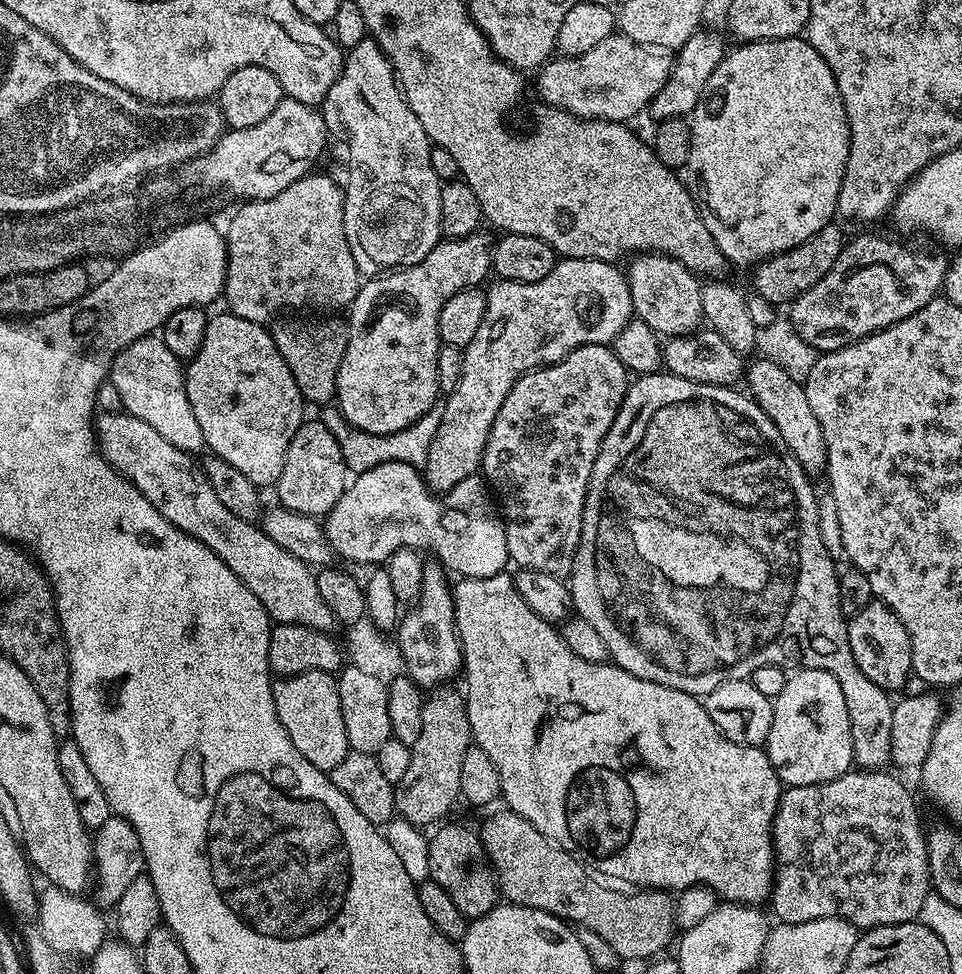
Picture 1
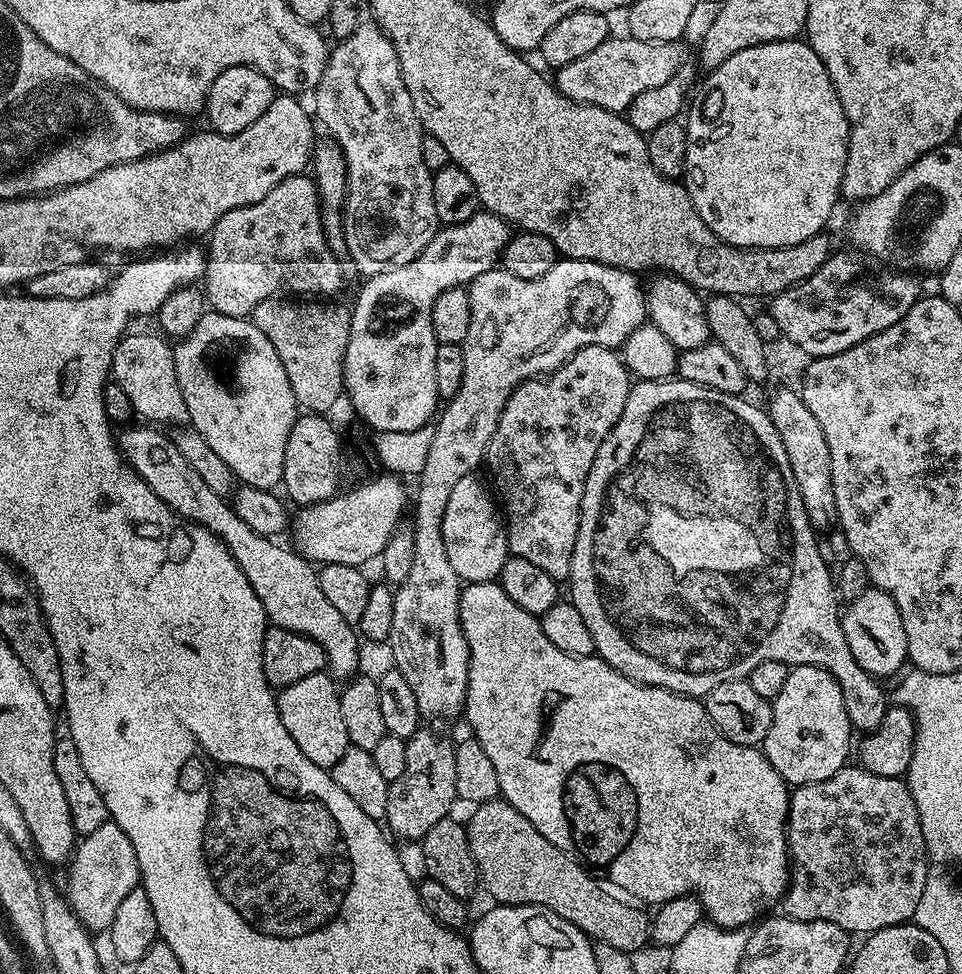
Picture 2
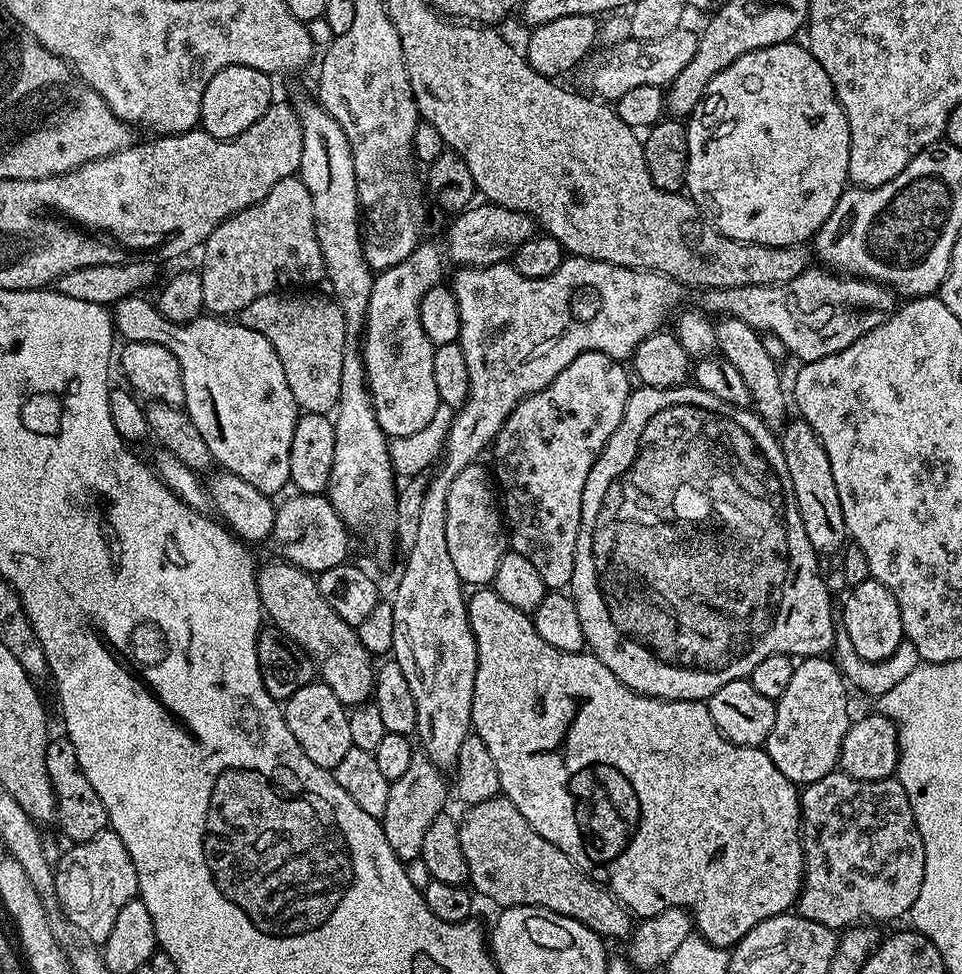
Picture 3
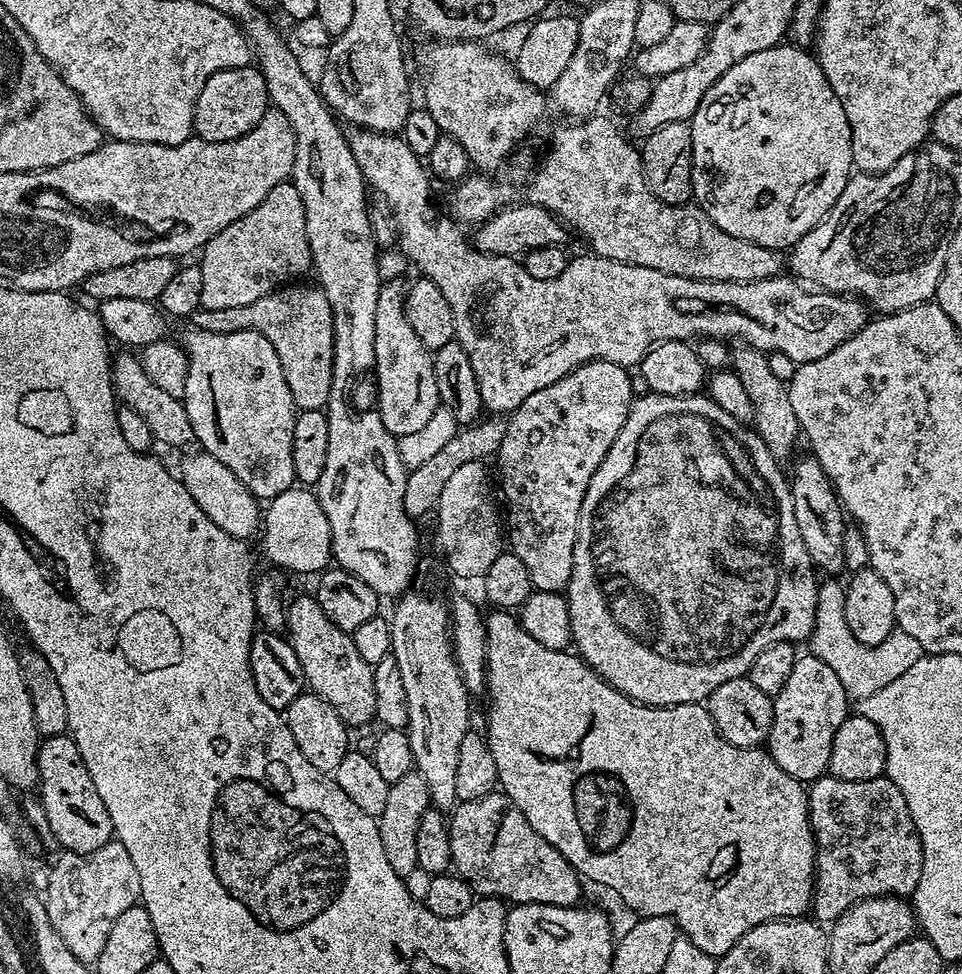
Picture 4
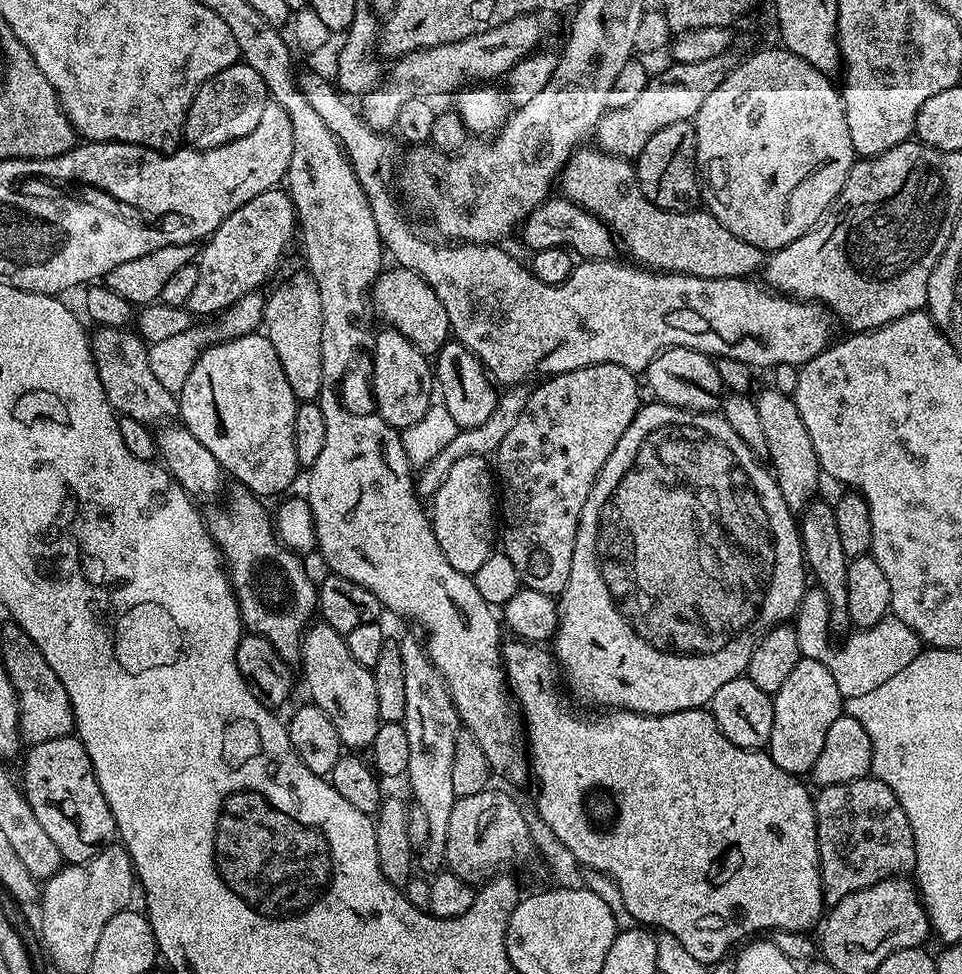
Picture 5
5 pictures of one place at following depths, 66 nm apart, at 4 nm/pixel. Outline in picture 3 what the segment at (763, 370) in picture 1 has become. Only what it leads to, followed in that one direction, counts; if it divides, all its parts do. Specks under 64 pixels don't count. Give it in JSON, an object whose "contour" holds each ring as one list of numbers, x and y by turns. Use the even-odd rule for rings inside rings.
{"contour":[[792,418,779,433,782,458,786,458,786,470,790,470,790,486,798,502,798,514,802,514,802,526,806,526,806,538,817,554,839,553,845,547,848,531,846,518,842,518,842,502,838,502,838,486,834,486,834,474,830,471,830,458,826,458,826,446,814,434,805,420]]}

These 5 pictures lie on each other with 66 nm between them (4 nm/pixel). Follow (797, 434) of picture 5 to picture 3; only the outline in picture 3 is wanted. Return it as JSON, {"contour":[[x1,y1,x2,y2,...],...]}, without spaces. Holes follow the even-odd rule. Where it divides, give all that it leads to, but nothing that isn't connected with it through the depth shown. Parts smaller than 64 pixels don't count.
{"contour":[[726,316,715,321,716,333,718,334,719,355,731,362,742,374,746,381,746,390,750,390,752,399,751,407,757,416,773,430,783,429,790,413,790,396,782,388,780,381,781,365,765,351,762,346,762,335,756,329,751,328,746,322,742,322,733,316]]}

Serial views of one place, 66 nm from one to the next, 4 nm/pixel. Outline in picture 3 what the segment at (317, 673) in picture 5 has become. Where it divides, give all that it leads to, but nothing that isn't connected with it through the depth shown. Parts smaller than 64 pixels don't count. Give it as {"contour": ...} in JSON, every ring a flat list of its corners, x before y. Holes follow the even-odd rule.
{"contour":[[272,558,269,564,259,565,256,574,256,593,260,595,260,607,265,617,272,616,270,620,271,627,278,629,282,634,286,634,286,638,290,638,295,644,298,645,303,652,312,659,319,679,326,686,330,686,330,690,334,690,334,695,338,697,338,702,342,702,345,706,355,706,363,704,373,695,374,692,374,660,373,657,369,656,366,646,362,646,362,642,358,642,358,634,356,629,350,627,346,622,342,622,342,618,338,618,338,614,334,614,333,608,326,602,326,598,322,598,321,592,318,590,316,585,316,576,311,572,307,572,306,569,300,569,296,565,288,564,284,559]]}

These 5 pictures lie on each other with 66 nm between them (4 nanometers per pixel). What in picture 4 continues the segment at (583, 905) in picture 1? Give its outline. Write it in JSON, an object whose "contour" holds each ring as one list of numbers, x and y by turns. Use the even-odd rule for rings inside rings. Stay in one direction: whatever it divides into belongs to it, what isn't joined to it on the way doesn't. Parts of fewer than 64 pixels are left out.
{"contour":[[503,791,487,792,482,798,462,800,451,809,448,820,448,849,452,854,452,868,455,875,465,880,473,893,480,898,495,898,509,905,549,904,550,906,579,905,581,877,572,869,570,862,526,822,526,814,514,806,514,802]]}

